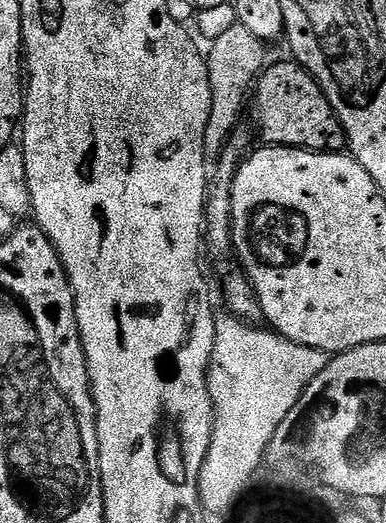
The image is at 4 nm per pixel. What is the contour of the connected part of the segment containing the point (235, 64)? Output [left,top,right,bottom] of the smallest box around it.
[205,24,266,161]

